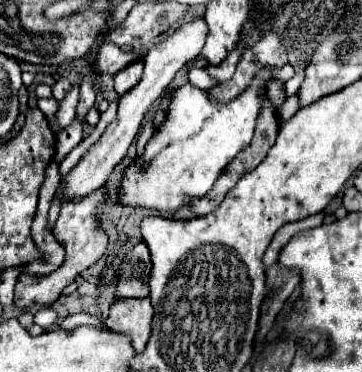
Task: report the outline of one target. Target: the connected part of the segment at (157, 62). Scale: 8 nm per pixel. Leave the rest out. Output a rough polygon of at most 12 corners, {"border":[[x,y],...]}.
{"border":[[204,16],[144,56],[118,116],[62,182],[62,200],[100,188],[146,114],[206,42]]}

